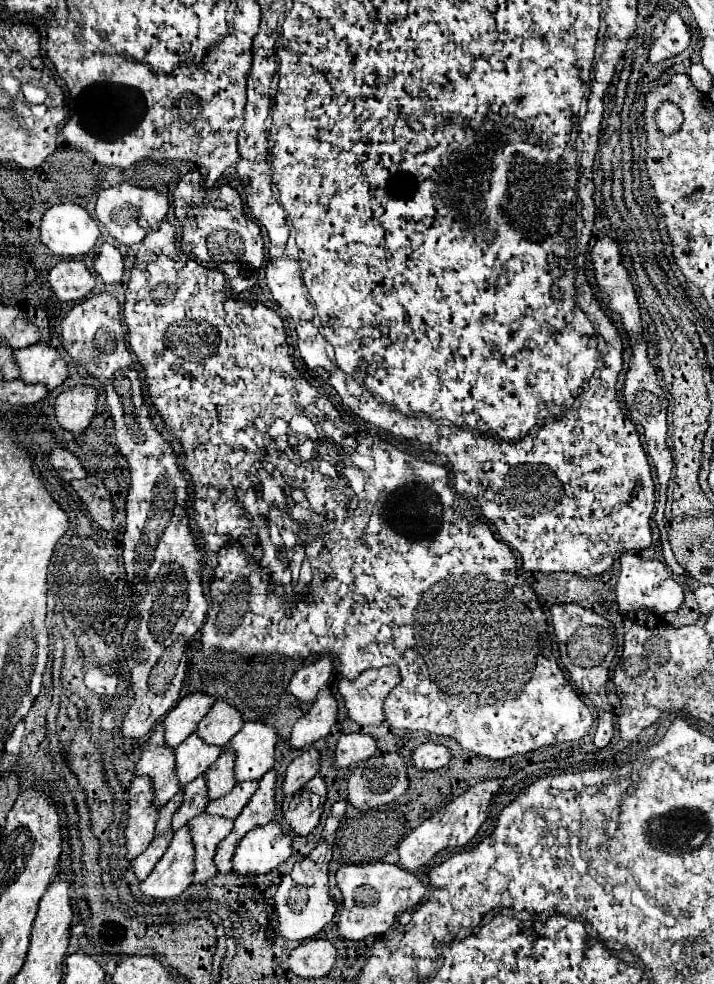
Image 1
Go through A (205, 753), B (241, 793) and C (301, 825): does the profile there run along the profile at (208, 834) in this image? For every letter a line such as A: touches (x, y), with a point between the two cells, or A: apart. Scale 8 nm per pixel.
A: apart
B: touches (219, 816)
C: apart

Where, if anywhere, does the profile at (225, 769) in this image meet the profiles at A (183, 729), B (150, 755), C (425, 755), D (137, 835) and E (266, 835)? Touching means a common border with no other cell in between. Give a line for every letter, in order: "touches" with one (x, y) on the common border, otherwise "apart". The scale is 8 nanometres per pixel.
A: apart
B: apart
C: apart
D: apart
E: apart

